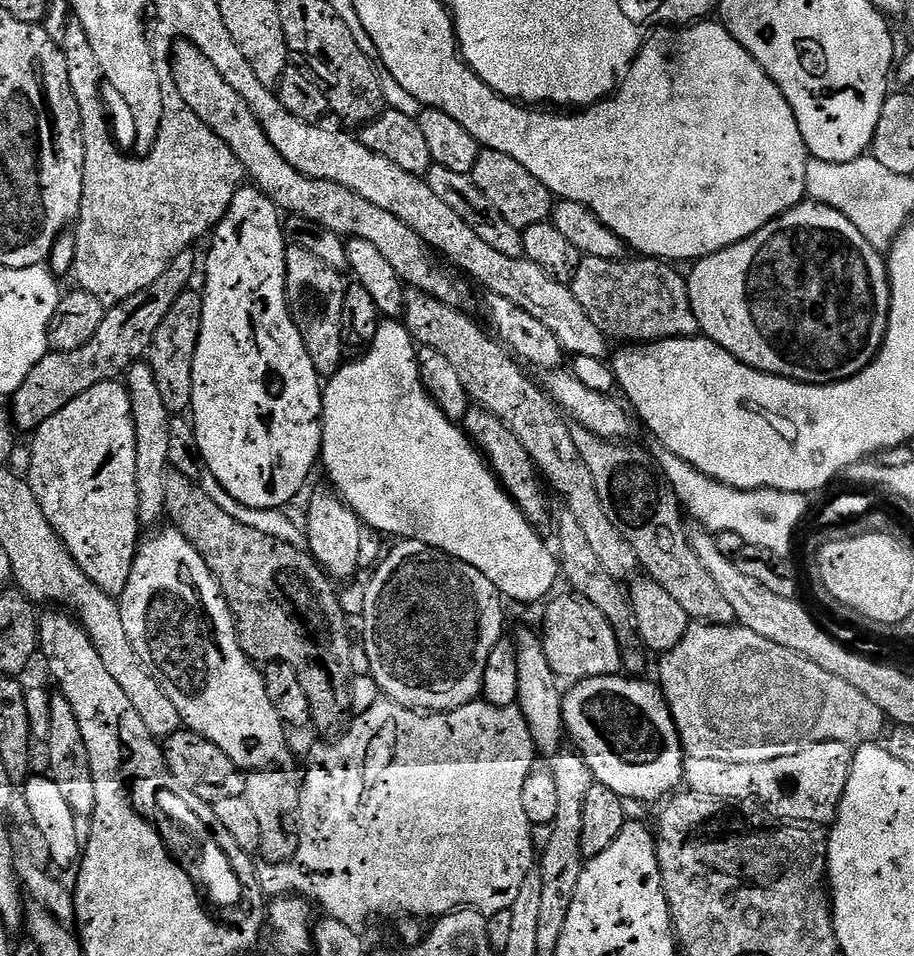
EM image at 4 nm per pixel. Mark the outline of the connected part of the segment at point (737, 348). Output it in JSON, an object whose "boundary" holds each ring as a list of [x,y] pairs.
{"boundary":[[[801,202],[794,205],[788,212],[774,218],[762,230],[750,234],[742,242],[729,248],[718,250],[709,256],[695,261],[691,265],[692,273],[687,273],[690,306],[694,310],[694,318],[698,318],[700,332],[711,343],[722,346],[734,358],[738,358],[746,366],[756,368],[759,372],[768,372],[771,376],[784,376],[788,380],[798,380],[802,384],[836,384],[840,380],[858,374],[880,352],[882,342],[886,338],[888,329],[888,315],[890,314],[890,282],[888,281],[888,265],[885,257],[866,238],[846,214],[834,210],[825,204],[815,202]]]}

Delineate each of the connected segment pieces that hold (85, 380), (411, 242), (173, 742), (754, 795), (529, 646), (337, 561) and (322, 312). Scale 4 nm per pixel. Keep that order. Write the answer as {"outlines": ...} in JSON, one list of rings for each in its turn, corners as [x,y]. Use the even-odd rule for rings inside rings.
{"outlines":[[[[191,251],[178,254],[166,270],[162,270],[155,282],[150,282],[146,290],[138,290],[130,298],[111,305],[102,318],[102,326],[98,326],[98,334],[86,342],[86,346],[78,346],[78,350],[65,352],[49,351],[47,356],[30,370],[26,382],[18,386],[18,390],[10,398],[10,415],[17,433],[35,434],[46,422],[46,418],[54,418],[62,406],[74,402],[78,394],[86,394],[90,386],[98,386],[98,382],[120,380],[133,364],[143,361],[148,355],[148,348],[154,338],[154,330],[162,326],[166,314],[174,307],[174,302],[183,292],[189,291],[192,279],[198,276],[198,260],[192,257]]],[[[181,39],[173,43],[172,73],[174,86],[178,86],[178,94],[182,94],[182,102],[186,102],[186,106],[190,106],[190,110],[194,110],[194,114],[198,114],[198,118],[202,118],[202,122],[206,122],[206,126],[210,126],[210,130],[214,130],[214,134],[218,134],[218,138],[230,146],[230,150],[234,150],[247,179],[264,192],[270,203],[280,209],[281,213],[310,218],[310,222],[318,222],[318,226],[326,226],[326,230],[334,230],[345,238],[362,238],[371,242],[390,261],[400,281],[409,289],[425,292],[427,296],[433,296],[451,308],[465,307],[464,303],[472,296],[468,289],[469,281],[445,267],[428,247],[428,243],[417,232],[410,230],[406,222],[394,218],[390,210],[382,210],[382,206],[366,202],[366,198],[354,194],[354,190],[346,190],[344,186],[325,180],[315,180],[294,170],[282,158],[282,154],[274,150],[254,110],[250,110],[238,90],[234,90],[234,86],[230,86],[230,82],[218,74],[214,62],[210,62],[210,58],[206,58],[198,46]]],[[[181,730],[167,737],[162,747],[170,774],[174,774],[175,780],[181,786],[186,786],[190,794],[198,794],[198,798],[213,806],[224,798],[238,798],[244,794],[247,775],[234,762],[230,762],[226,750],[214,746],[214,742],[206,737],[191,730]]],[[[827,740],[803,748],[798,754],[786,758],[774,758],[770,762],[750,762],[749,764],[731,764],[718,762],[716,758],[687,757],[684,761],[683,783],[697,796],[710,796],[714,800],[725,802],[748,802],[757,800],[769,817],[780,822],[791,822],[801,826],[828,826],[836,819],[836,811],[842,802],[846,782],[852,769],[853,749],[842,742]]],[[[520,628],[514,637],[517,658],[517,698],[516,704],[526,718],[530,738],[536,744],[541,757],[551,758],[561,751],[565,743],[564,731],[564,692],[559,676],[550,670],[550,661],[546,659],[543,639],[528,628]],[[561,687],[561,688],[560,688]]],[[[323,486],[308,500],[307,551],[318,561],[321,568],[332,577],[333,581],[348,580],[362,568],[362,538],[366,535],[365,525],[355,510],[331,487]]],[[[292,246],[286,254],[286,290],[288,309],[306,342],[310,362],[321,378],[331,378],[345,363],[343,348],[343,298],[346,289],[345,277],[335,272],[322,258],[309,254],[307,250]]]]}

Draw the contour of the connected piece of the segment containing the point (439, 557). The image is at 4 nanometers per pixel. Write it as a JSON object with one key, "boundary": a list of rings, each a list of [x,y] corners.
{"boundary":[[[400,540],[397,545],[397,548],[377,566],[376,573],[373,574],[372,581],[368,584],[368,593],[364,596],[364,649],[360,647],[360,644],[353,647],[351,654],[353,677],[371,675],[376,680],[377,686],[380,687],[381,693],[387,699],[393,700],[396,704],[401,704],[404,708],[414,708],[425,714],[450,712],[453,708],[461,708],[473,703],[481,695],[487,659],[490,658],[491,651],[505,635],[505,601],[502,599],[500,591],[490,582],[490,578],[486,578],[486,574],[474,570],[474,566],[470,566],[453,556],[448,556],[444,552],[430,547],[429,544],[423,544],[417,540]]]}

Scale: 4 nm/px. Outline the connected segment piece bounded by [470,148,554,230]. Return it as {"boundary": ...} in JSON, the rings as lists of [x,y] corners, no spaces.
{"boundary":[[[484,148],[478,154],[478,162],[474,162],[470,175],[474,186],[482,190],[484,199],[494,206],[494,210],[498,210],[498,214],[502,214],[502,218],[506,218],[506,222],[510,222],[510,226],[523,230],[545,223],[551,217],[554,203],[552,193],[542,186],[542,182],[538,182],[538,178],[534,178],[534,174],[530,174],[530,170],[526,170],[526,166],[522,166],[522,162],[514,162],[514,158],[498,150]]]}

